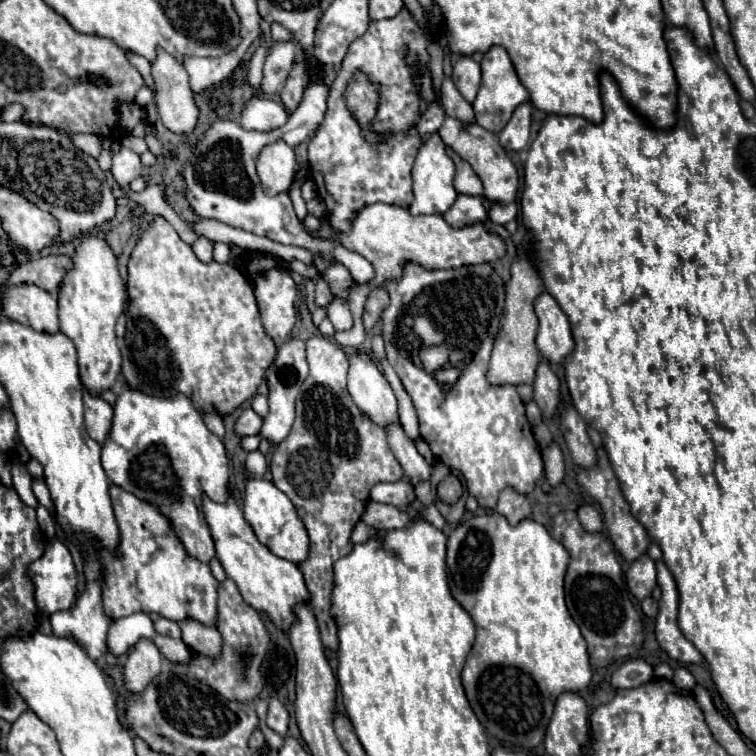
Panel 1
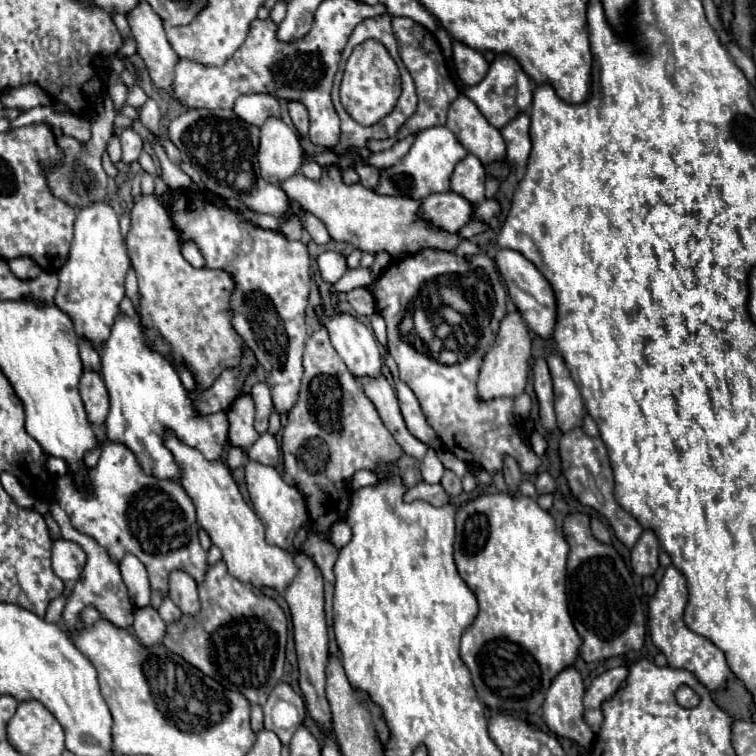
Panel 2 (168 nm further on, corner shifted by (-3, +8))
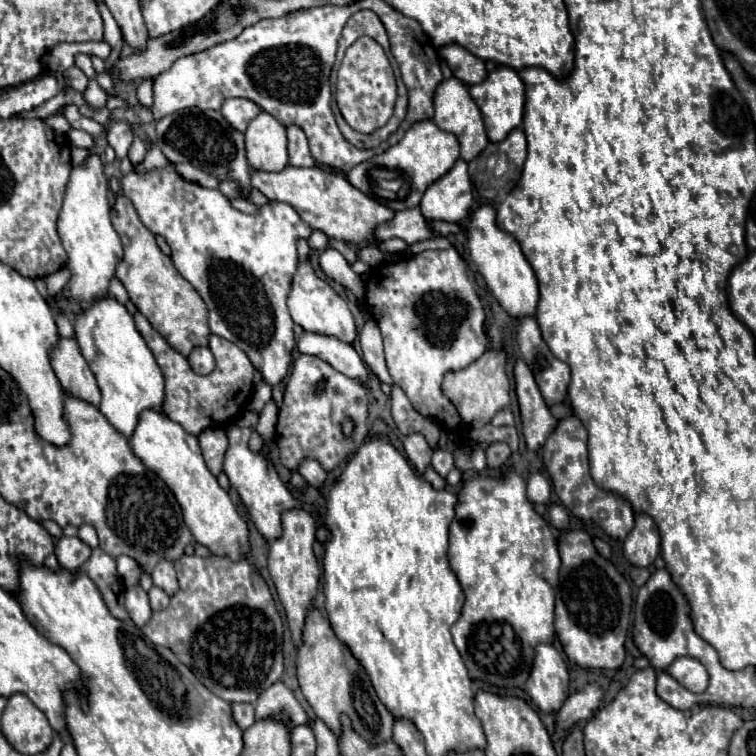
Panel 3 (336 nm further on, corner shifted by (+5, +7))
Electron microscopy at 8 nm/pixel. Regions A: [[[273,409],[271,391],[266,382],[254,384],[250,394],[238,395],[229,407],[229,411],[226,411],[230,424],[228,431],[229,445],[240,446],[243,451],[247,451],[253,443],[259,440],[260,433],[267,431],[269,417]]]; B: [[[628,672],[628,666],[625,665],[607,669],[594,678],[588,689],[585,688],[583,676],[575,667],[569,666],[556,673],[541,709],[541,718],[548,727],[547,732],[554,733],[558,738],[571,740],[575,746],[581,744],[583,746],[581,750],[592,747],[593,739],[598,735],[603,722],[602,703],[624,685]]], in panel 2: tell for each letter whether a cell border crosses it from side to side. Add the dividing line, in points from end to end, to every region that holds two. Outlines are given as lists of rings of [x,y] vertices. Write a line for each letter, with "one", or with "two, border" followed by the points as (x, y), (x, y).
A: two, border (250, 394), (255, 408), (253, 425), (260, 432)
B: two, border (586, 689), (582, 697), (583, 719), (595, 735)

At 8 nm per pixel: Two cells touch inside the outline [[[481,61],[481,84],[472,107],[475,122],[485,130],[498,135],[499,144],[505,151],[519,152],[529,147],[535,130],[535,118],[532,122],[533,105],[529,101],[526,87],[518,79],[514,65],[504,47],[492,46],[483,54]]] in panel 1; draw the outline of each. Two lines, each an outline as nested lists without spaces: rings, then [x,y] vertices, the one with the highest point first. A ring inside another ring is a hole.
[[[492,46],[488,52],[483,54],[481,61],[481,84],[480,89],[472,107],[474,110],[475,122],[485,130],[498,135],[508,123],[517,106],[529,101],[529,93],[526,87],[518,79],[514,65],[510,61],[504,47]]]
[[[525,102],[517,106],[504,129],[498,133],[498,141],[505,151],[519,152],[529,147],[535,130],[535,118],[532,122],[533,105]]]

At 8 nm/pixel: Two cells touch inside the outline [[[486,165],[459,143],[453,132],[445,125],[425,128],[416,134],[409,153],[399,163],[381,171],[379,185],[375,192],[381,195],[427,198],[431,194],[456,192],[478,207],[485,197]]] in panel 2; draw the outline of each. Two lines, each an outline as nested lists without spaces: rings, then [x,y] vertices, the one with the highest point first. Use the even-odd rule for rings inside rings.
[[[445,125],[425,128],[416,134],[409,153],[403,156],[399,163],[381,171],[379,185],[375,192],[381,195],[406,196],[407,198],[427,198],[431,194],[449,192],[451,189],[451,175],[455,167],[464,156],[467,149],[459,143],[453,132]]]
[[[468,153],[455,167],[451,175],[451,189],[478,207],[485,197],[486,165],[474,154]]]

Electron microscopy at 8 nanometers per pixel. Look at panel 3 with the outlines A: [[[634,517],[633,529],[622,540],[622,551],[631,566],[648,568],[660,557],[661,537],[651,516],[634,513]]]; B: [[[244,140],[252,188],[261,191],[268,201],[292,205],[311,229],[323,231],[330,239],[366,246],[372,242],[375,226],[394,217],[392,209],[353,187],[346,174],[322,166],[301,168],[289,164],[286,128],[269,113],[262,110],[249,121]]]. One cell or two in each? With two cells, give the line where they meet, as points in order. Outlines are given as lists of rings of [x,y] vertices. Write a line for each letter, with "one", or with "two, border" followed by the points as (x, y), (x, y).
A: one
B: two, border (288, 164), (280, 170), (271, 172), (250, 168)

